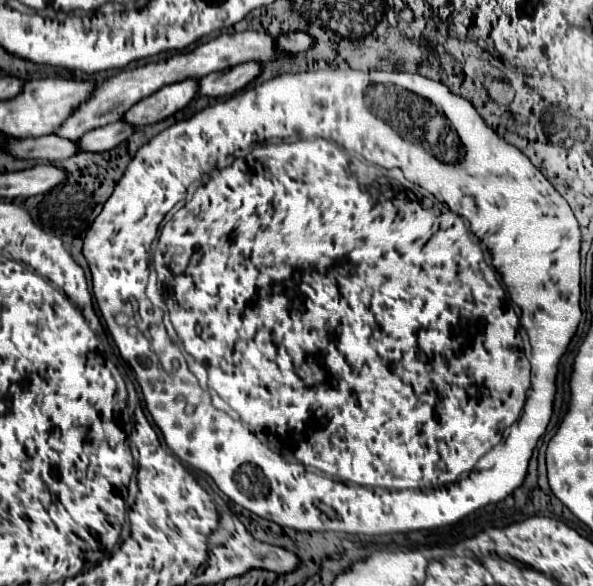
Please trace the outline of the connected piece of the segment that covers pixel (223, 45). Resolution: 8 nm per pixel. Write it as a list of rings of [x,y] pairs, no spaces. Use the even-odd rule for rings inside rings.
[[[244,30],[244,32],[234,32],[234,34],[224,32],[224,34],[216,36],[216,38],[212,38],[210,42],[204,42],[204,44],[196,46],[194,50],[174,54],[174,56],[162,60],[162,62],[150,62],[150,64],[138,66],[134,70],[122,70],[116,76],[100,82],[96,86],[92,98],[86,100],[82,106],[78,106],[74,110],[74,114],[56,132],[62,138],[78,140],[78,138],[82,138],[82,134],[86,134],[86,132],[90,132],[94,128],[100,128],[100,126],[106,126],[106,124],[122,120],[124,114],[136,102],[140,102],[142,98],[154,94],[156,90],[160,90],[166,84],[180,82],[180,80],[186,80],[186,78],[202,78],[202,76],[206,76],[210,72],[224,70],[228,66],[236,66],[236,64],[242,64],[242,62],[248,62],[248,60],[256,60],[256,62],[266,64],[266,62],[270,62],[274,58],[280,58],[280,56],[286,56],[286,54],[278,54],[274,50],[274,40],[268,34],[254,32],[254,30]]]

